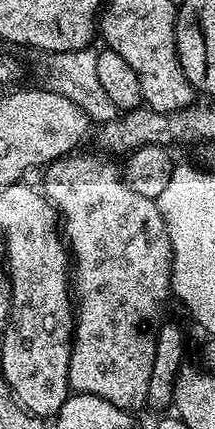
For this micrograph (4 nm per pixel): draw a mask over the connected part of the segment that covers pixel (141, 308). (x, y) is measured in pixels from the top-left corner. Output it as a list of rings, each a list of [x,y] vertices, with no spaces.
[[[83,153],[51,163],[41,185],[61,219],[61,234],[73,263],[77,313],[67,384],[76,394],[92,394],[117,408],[136,412],[147,406],[155,332],[159,313],[169,299],[169,234],[154,198],[133,192],[110,157]]]

